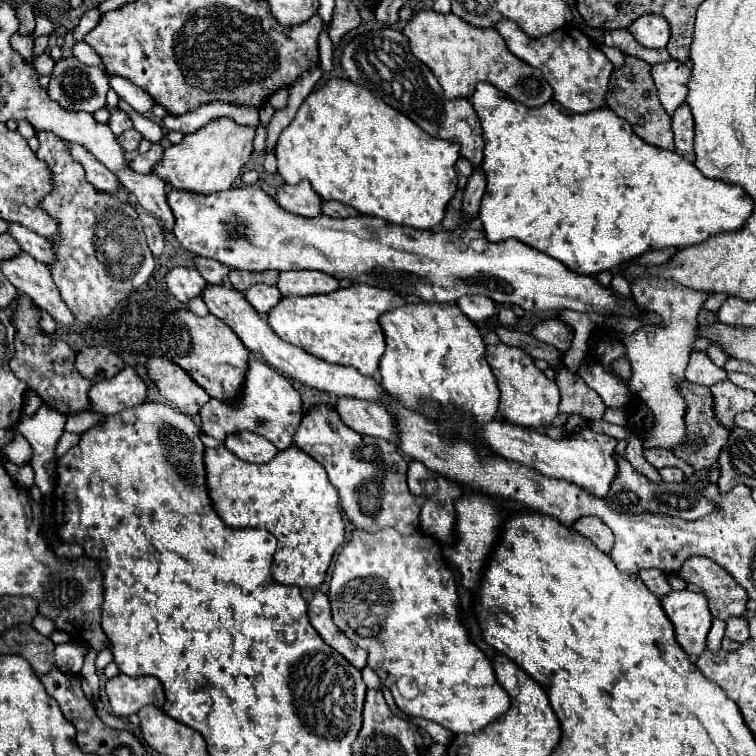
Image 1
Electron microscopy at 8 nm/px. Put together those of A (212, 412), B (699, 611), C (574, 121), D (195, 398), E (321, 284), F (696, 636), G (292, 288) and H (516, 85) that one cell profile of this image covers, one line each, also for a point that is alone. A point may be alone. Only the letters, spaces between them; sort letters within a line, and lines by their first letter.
A
B F
C
D
E G
H

